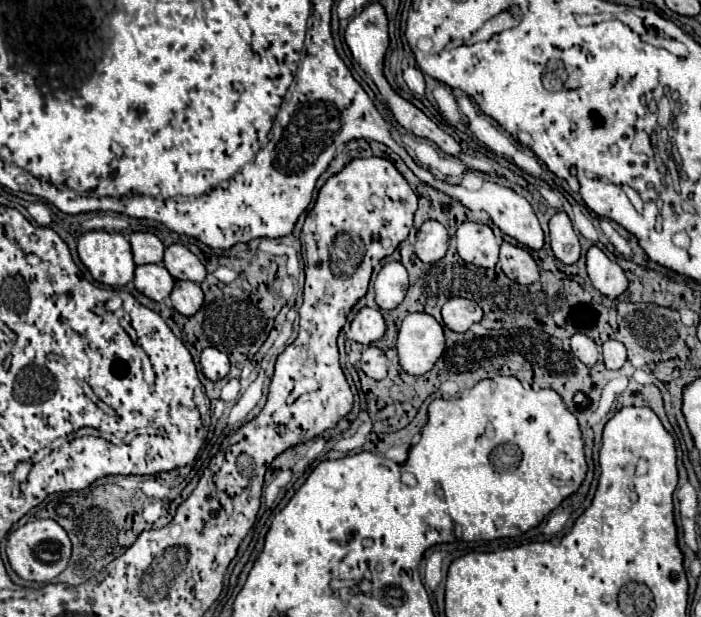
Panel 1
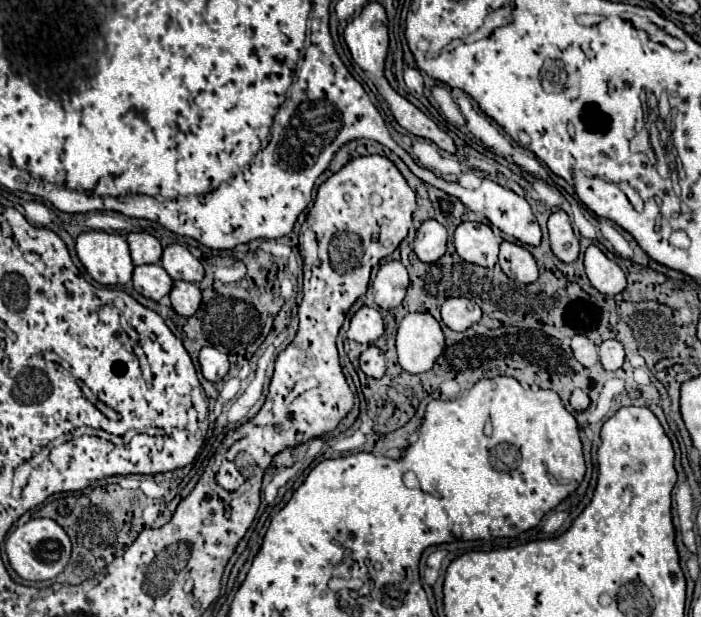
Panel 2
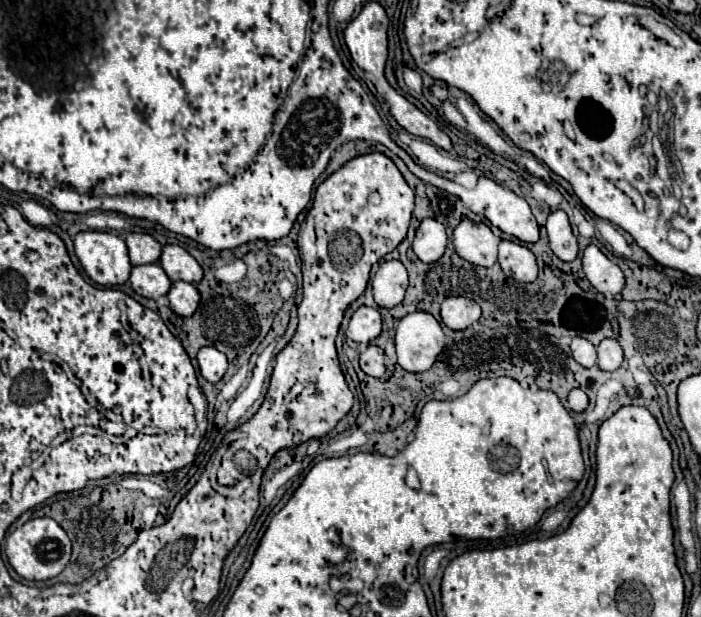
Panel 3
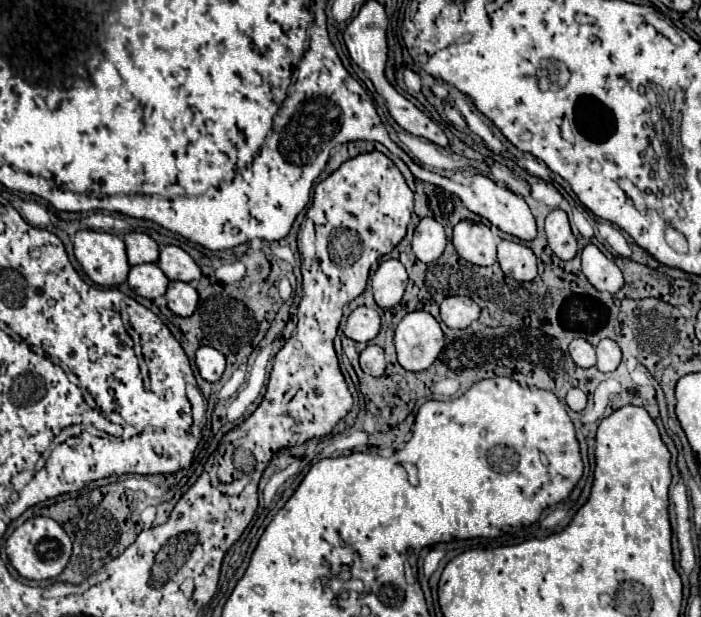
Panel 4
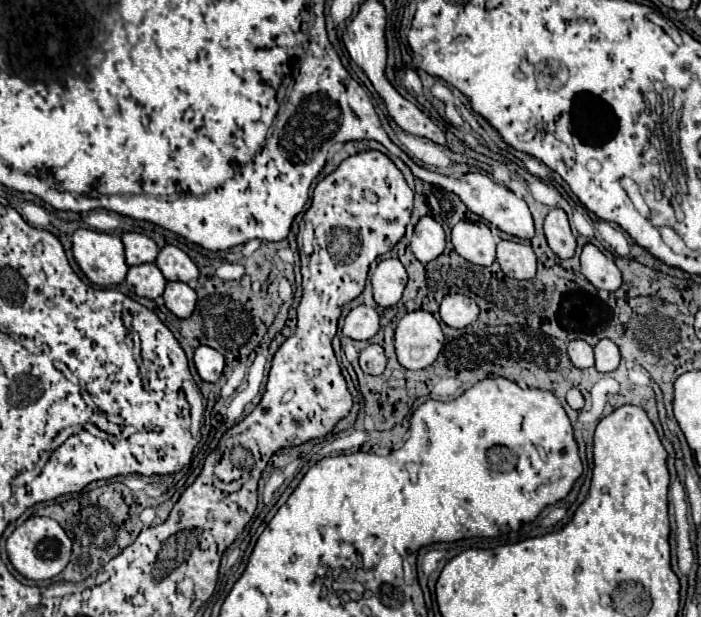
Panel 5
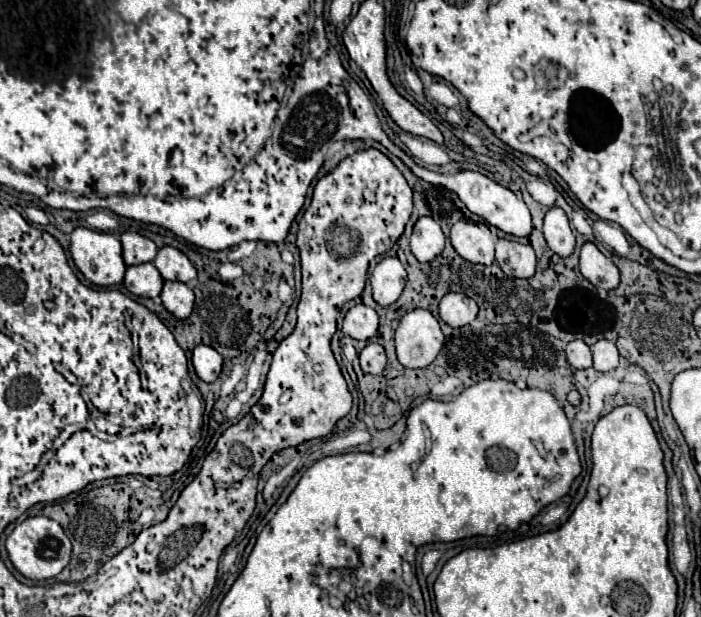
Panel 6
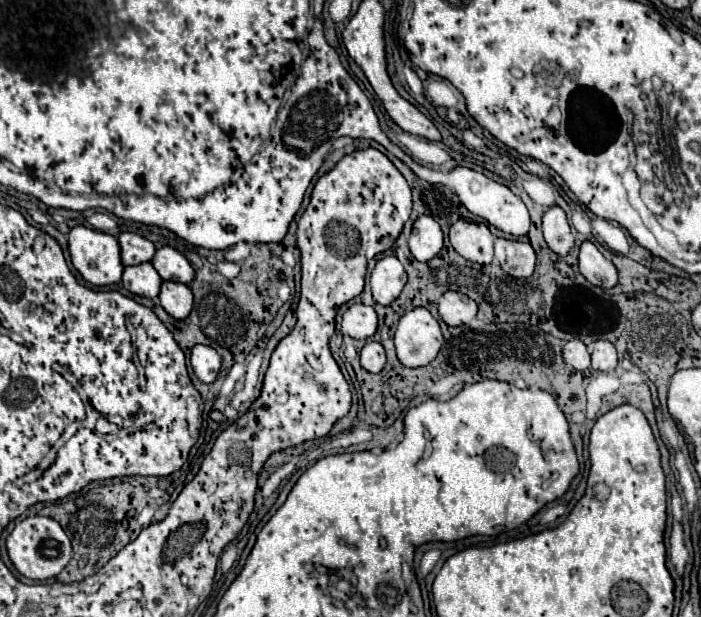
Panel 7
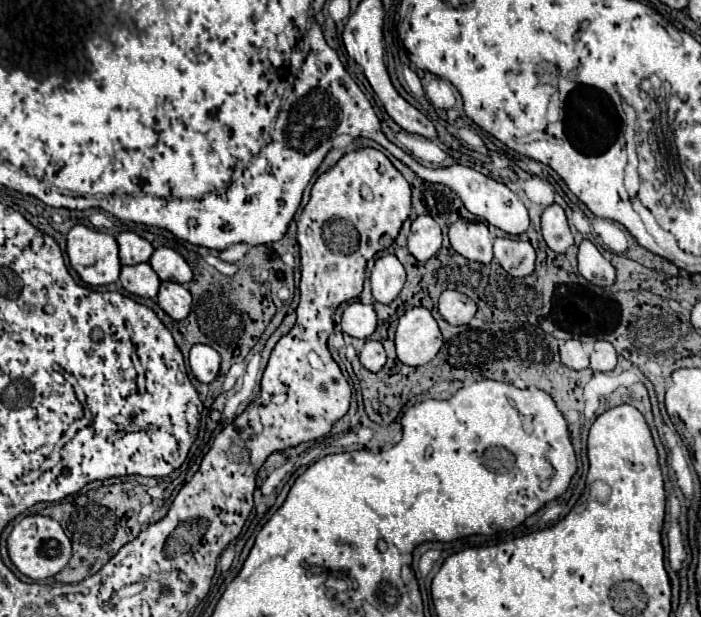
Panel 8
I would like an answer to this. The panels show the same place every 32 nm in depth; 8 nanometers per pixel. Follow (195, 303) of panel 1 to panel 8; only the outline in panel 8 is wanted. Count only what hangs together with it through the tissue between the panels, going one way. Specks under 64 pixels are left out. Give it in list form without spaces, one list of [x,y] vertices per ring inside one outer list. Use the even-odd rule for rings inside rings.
[[[162,282],[158,290],[158,306],[174,320],[184,320],[190,312],[192,296],[186,286],[176,282]]]

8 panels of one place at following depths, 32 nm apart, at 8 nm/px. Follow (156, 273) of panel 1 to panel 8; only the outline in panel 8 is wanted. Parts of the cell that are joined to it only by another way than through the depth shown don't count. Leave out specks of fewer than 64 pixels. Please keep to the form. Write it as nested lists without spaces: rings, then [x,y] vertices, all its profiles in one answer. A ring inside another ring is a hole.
[[[146,262],[134,264],[134,266],[122,266],[120,282],[126,292],[142,296],[142,298],[156,298],[158,286],[160,286],[158,274]]]

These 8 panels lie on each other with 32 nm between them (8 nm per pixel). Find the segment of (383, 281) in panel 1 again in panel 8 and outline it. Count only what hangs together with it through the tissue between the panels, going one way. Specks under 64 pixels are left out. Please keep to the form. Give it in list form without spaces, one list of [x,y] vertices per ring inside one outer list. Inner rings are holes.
[[[386,254],[376,260],[374,270],[370,274],[372,296],[380,304],[390,304],[402,290],[406,280],[404,266],[394,254]]]

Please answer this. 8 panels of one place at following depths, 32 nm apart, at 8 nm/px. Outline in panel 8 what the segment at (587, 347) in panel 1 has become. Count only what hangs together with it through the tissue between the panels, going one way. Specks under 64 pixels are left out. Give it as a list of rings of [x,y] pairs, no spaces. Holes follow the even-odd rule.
[[[566,340],[560,346],[560,360],[562,360],[562,364],[566,364],[572,370],[584,370],[590,364],[588,354],[584,352],[584,348],[578,340]]]

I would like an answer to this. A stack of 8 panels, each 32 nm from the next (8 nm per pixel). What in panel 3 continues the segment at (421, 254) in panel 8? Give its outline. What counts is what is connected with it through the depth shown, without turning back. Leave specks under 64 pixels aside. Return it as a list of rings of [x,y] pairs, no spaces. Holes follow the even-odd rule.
[[[426,218],[420,222],[416,230],[412,250],[422,262],[436,262],[444,254],[446,242],[448,242],[446,228],[434,218]]]

